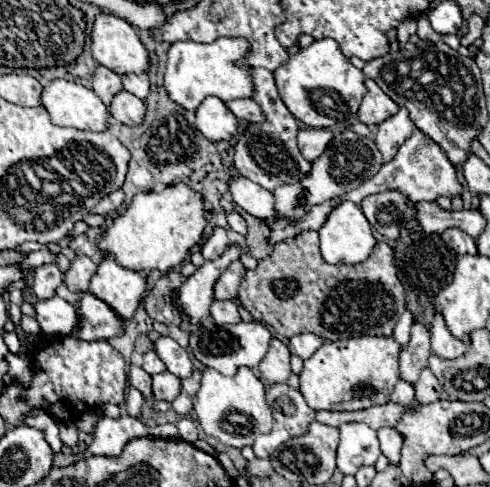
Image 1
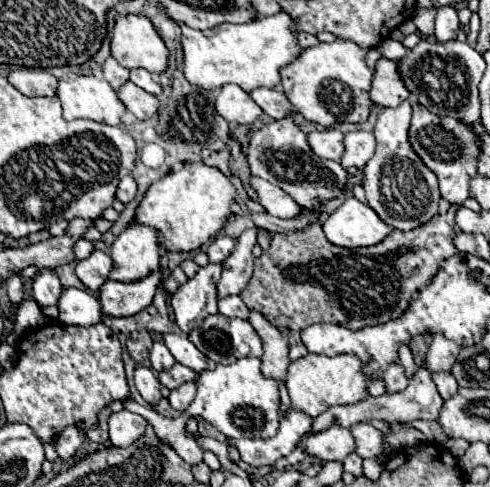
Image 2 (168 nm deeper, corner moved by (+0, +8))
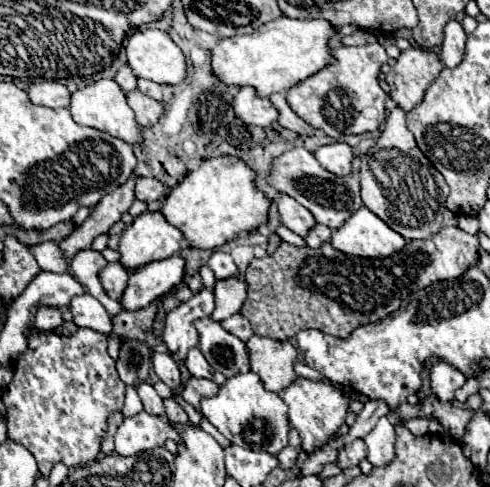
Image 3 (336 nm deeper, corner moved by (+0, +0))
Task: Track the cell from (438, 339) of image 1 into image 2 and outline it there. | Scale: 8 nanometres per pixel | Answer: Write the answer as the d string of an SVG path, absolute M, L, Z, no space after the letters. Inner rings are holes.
M440 334L432 336L432 344L430 350L426 354L426 368L430 372L442 372L442 370L450 370L452 364L456 362L456 356L460 354L460 346Z

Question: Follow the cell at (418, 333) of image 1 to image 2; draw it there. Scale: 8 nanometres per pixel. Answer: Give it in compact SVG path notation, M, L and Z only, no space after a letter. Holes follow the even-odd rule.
M400 362L390 364L384 372L384 382L386 382L386 390L388 392L398 392L404 390L408 386L408 378L406 378L406 370Z

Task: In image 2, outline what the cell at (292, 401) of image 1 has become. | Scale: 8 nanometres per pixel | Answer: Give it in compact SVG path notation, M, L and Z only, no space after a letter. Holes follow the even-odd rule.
M288 408L280 414L280 428L274 438L242 438L228 440L240 452L240 458L250 466L268 466L278 458L288 456L300 436L304 436L312 428L312 418L304 416L304 412L296 408Z

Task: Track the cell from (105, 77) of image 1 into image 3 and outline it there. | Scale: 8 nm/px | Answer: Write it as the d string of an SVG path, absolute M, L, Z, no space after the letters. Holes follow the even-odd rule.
M122 66L122 68L118 70L118 74L116 74L114 80L122 86L124 92L136 90L136 80L138 80L138 78L132 74L132 68L128 68L128 66Z

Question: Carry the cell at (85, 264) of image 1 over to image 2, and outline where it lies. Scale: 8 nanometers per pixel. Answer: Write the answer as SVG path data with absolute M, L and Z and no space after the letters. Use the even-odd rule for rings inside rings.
M94 250L86 260L80 260L76 264L76 276L92 292L98 292L98 288L106 282L110 270L112 270L112 260L106 252L100 250Z

